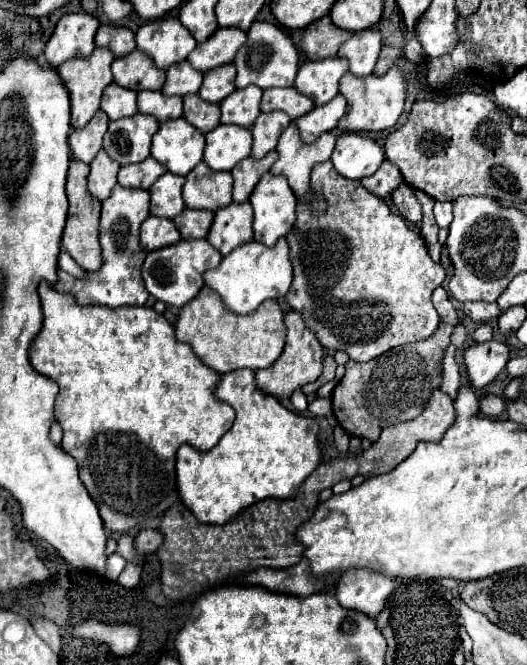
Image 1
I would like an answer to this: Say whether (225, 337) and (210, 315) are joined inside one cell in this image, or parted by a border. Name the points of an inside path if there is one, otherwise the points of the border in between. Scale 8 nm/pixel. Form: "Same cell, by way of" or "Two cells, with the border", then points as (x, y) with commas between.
Same cell, by way of (216, 326)

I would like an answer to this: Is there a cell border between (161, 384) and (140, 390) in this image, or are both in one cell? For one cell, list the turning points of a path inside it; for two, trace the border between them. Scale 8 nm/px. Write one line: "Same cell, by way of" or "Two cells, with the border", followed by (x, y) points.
Same cell, by way of (154, 388)

